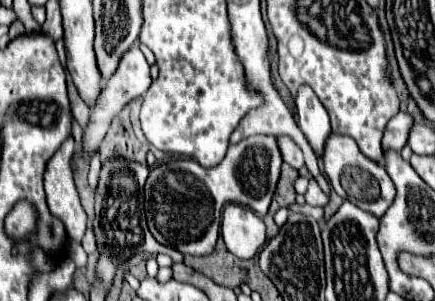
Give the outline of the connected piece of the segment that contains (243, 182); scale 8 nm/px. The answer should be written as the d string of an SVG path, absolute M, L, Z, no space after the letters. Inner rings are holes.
M254 135L254 137L242 139L236 145L230 145L226 157L212 169L200 167L200 163L196 163L194 159L170 161L170 163L152 167L146 179L146 187L144 187L144 205L146 205L150 233L156 237L158 243L174 247L184 255L186 253L210 255L218 241L218 229L220 229L220 217L222 217L224 205L240 203L240 205L250 207L260 217L264 217L268 213L268 207L276 191L276 183L280 179L280 167L282 167L282 155L280 155L280 147L274 135Z

